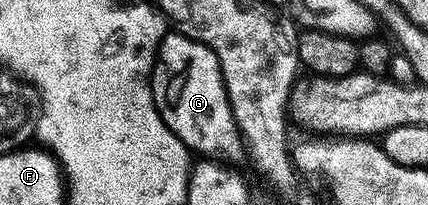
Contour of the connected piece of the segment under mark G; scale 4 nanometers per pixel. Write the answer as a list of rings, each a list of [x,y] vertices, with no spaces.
[[[165,34],[156,54],[150,82],[154,105],[163,123],[184,142],[189,152],[200,157],[212,157],[217,153],[232,155],[239,147],[241,149],[241,133],[231,113],[218,57],[206,45],[189,35]]]

